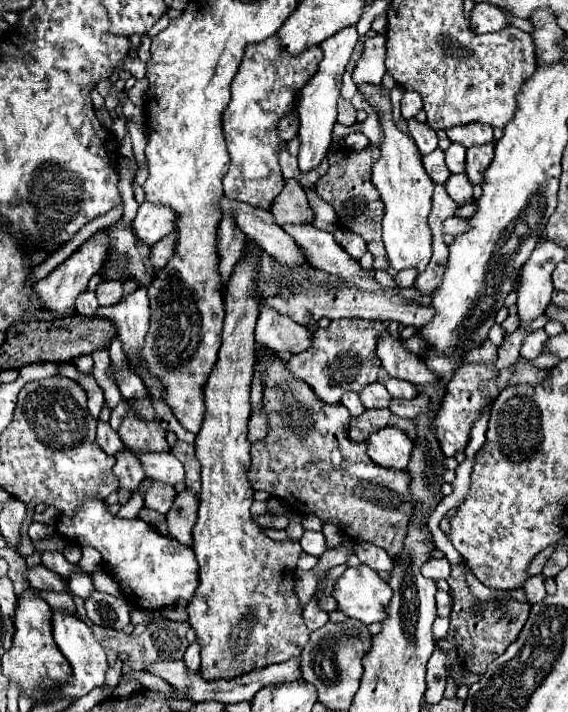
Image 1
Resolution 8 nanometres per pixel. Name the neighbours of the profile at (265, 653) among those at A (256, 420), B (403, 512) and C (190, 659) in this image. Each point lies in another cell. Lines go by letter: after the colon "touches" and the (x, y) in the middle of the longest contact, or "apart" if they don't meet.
A: touches (247, 428)
B: touches (248, 469)
C: touches (199, 655)

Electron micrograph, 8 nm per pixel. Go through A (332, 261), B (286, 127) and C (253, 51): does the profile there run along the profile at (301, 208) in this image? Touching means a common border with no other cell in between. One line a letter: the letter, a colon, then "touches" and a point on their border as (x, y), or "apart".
A: touches (296, 223)
B: apart
C: touches (278, 195)

